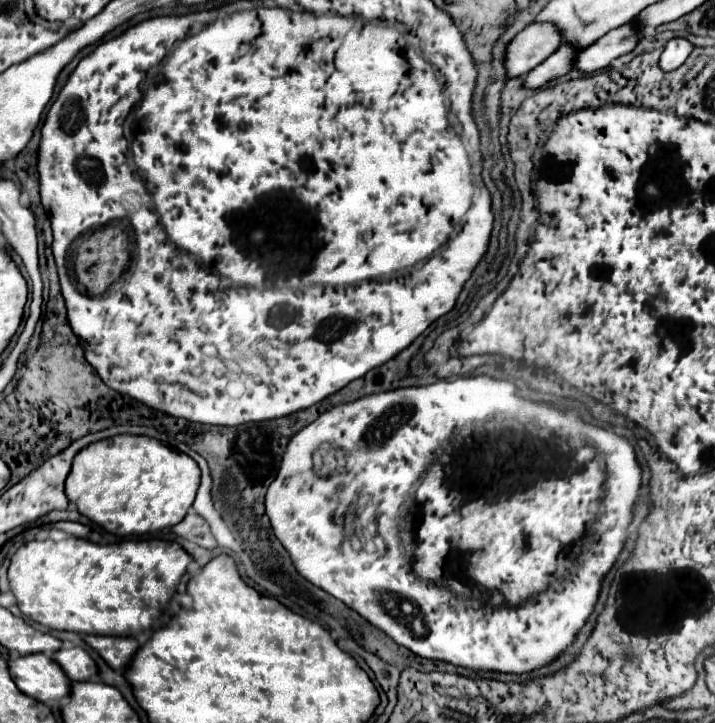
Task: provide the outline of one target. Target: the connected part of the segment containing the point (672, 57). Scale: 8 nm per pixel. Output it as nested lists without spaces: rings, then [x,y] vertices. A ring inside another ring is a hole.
[[[685,38],[669,40],[663,54],[661,54],[661,58],[659,58],[659,68],[663,72],[671,72],[671,70],[679,68],[687,60],[691,50],[693,50],[693,46]]]

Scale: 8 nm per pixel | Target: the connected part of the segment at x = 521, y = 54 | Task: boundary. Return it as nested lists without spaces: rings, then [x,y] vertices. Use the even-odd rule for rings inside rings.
[[[529,24],[519,32],[505,50],[507,78],[527,76],[535,66],[547,60],[559,48],[559,32],[549,24]]]

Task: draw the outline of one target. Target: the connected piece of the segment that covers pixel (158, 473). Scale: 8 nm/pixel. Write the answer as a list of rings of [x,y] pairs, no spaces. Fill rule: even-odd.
[[[119,434],[93,442],[75,456],[73,468],[65,482],[65,492],[69,502],[75,502],[83,516],[87,516],[91,522],[99,524],[107,532],[115,536],[141,536],[179,524],[193,504],[199,484],[201,468],[191,456],[177,452],[149,436]]]

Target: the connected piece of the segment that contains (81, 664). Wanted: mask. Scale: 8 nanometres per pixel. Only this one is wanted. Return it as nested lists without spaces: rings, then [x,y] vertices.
[[[61,648],[51,660],[55,660],[71,680],[97,678],[97,664],[83,648]]]

